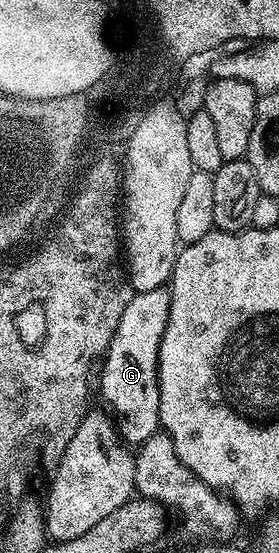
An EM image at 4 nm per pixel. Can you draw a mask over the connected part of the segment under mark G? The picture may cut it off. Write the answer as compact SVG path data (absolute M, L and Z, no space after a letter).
M167 287L135 293L126 310L122 310L118 330L114 330L114 338L102 357L104 373L100 376L100 388L104 391L104 400L118 421L121 437L132 446L146 443L160 428L158 358L171 301L172 293Z

